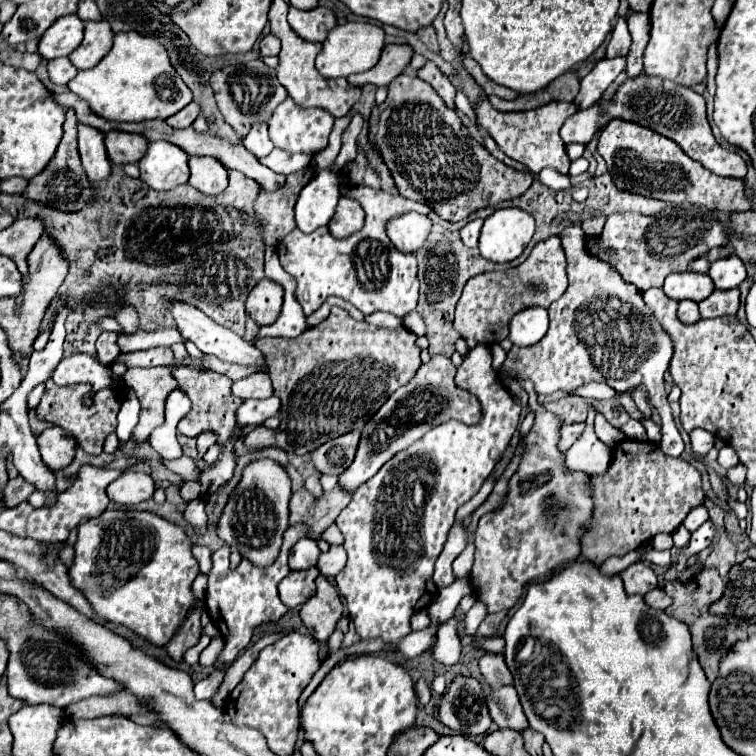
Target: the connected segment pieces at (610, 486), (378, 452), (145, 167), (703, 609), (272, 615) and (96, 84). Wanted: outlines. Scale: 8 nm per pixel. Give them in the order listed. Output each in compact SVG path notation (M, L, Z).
M622 440L614 450L614 460L606 476L592 476L592 496L594 496L594 518L582 536L582 556L594 564L602 564L610 556L624 556L660 532L674 532L686 518L686 514L704 502L704 490L700 482L700 472L682 458L666 456L656 444Z
M436 354L430 358L428 364L420 366L416 376L406 386L400 386L382 404L382 408L372 416L372 420L368 420L368 424L362 430L354 462L346 472L338 476L338 486L344 488L344 492L352 494L360 484L372 478L392 456L396 456L400 450L420 440L436 424L442 424L448 420L458 420L464 424L480 422L480 416L482 416L480 404L476 396L464 392L462 388L456 388L456 382L454 382L456 370L458 368L452 364L448 356Z
M156 140L150 142L148 152L144 154L144 158L138 162L140 168L140 180L144 180L150 188L154 190L172 190L178 184L184 184L190 176L188 170L188 154L182 148L176 148L176 144L168 144L166 140Z
M702 570L698 572L694 578L690 578L688 582L680 584L680 582L666 582L664 592L668 592L668 596L672 596L672 606L668 606L664 612L684 624L690 626L692 632L692 642L694 642L694 652L698 654L698 660L702 664L702 668L706 670L706 676L710 682L714 682L718 678L720 672L720 660L730 652L732 644L736 644L738 640L746 638L746 632L738 632L730 626L730 622L724 616L710 616L708 606L712 602L716 602L722 592L724 592L724 582L720 578L720 574L716 570Z
M292 524L284 532L284 542L282 542L278 560L268 568L256 568L250 560L242 558L240 566L232 570L229 566L231 549L228 545L218 548L212 554L212 568L208 574L208 590L206 590L206 608L210 612L212 624L220 630L226 642L226 648L222 650L218 658L220 666L228 666L228 662L234 662L236 656L250 644L254 626L262 622L270 622L270 620L280 620L288 612L288 608L282 604L278 596L278 584L282 578L290 574L290 568L288 568L290 548L304 536L308 536L308 524Z
M138 32L116 34L114 46L102 58L102 62L90 70L80 70L76 74L76 78L68 82L68 88L74 94L78 94L82 100L86 100L96 116L102 116L106 120L116 120L116 122L142 122L142 120L150 120L150 118L164 120L164 118L180 112L192 100L192 92L188 90L188 86L182 82L182 78L172 68L166 48Z

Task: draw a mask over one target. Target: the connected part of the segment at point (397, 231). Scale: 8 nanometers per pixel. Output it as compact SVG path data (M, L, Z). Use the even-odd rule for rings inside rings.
M408 212L408 214L392 218L388 222L386 230L388 230L392 244L400 252L414 254L416 248L424 246L424 240L428 238L428 234L432 230L432 220L418 212Z

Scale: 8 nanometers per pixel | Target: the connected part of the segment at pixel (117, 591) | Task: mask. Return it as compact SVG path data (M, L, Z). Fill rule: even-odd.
M106 510L102 516L90 518L88 522L80 524L80 528L78 528L78 542L74 544L76 558L74 558L74 564L70 566L68 572L70 572L72 584L84 592L84 596L90 600L90 604L94 606L94 610L96 610L100 616L104 616L106 620L112 620L112 622L116 622L116 624L128 626L128 628L134 630L136 634L148 638L154 646L164 646L164 644L168 644L168 640L172 638L172 634L176 632L176 628L180 626L180 622L182 622L182 618L186 616L186 612L198 602L198 600L194 598L194 594L192 594L192 588L190 588L192 582L194 582L194 578L198 576L198 562L196 562L196 558L192 556L190 546L192 546L192 542L190 542L190 538L184 534L184 530L182 530L180 526L176 526L176 524L172 524L172 522L156 516L156 514L138 512L138 510Z

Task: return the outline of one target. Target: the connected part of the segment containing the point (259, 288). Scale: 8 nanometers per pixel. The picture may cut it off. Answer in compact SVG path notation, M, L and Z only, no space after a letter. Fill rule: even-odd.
M264 278L260 280L252 292L248 294L246 300L246 312L248 316L258 324L258 326L266 326L272 324L282 308L282 296L284 290L280 284Z

